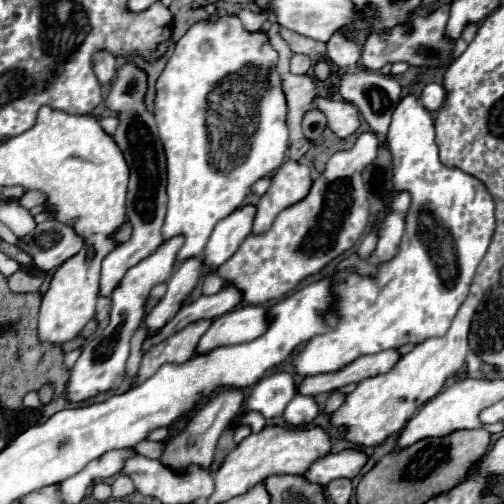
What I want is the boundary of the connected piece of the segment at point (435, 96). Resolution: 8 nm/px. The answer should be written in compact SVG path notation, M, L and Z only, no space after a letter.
M435 82L427 84L427 86L423 88L421 102L423 102L423 106L425 106L429 112L439 110L439 108L443 106L443 102L445 102L445 88L443 88L441 84L435 84Z

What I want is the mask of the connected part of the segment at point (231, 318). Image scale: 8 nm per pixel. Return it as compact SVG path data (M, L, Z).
M241 306L215 318L211 328L201 336L195 352L205 354L217 346L251 342L267 330L263 306Z

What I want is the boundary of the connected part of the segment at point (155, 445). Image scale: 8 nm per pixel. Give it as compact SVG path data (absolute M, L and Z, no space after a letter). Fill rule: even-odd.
M143 440L139 442L137 446L133 446L141 456L147 456L147 458L159 458L163 454L163 450L167 448L167 440L163 442L151 442L151 440Z

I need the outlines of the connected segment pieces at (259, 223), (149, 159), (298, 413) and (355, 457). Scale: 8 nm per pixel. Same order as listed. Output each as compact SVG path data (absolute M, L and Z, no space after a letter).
M293 158L289 162L285 162L277 170L271 188L257 202L259 204L259 216L255 216L253 234L267 232L267 228L273 224L275 216L283 208L287 208L287 206L299 202L303 196L307 196L309 188L311 188L309 168L299 164Z
M125 64L113 84L111 92L107 96L107 108L117 112L119 126L115 130L115 142L123 150L125 160L131 168L131 180L129 180L129 194L127 194L127 218L133 226L133 234L129 242L121 244L103 260L101 268L101 286L99 286L99 296L109 296L111 288L119 282L119 276L131 268L131 264L137 264L147 256L147 252L155 252L155 248L163 242L161 226L167 210L167 170L165 170L165 156L163 156L163 144L157 134L157 124L153 114L145 108L143 96L147 92L147 76L133 64Z
M297 394L285 408L283 418L289 426L303 426L313 422L313 418L319 414L319 406L313 396L303 396Z
M347 448L337 454L327 454L319 458L309 470L307 478L321 486L327 486L331 480L337 478L355 478L363 466L367 464L367 454L363 448Z

